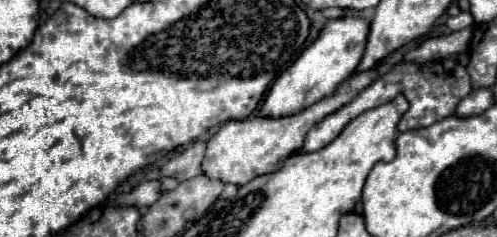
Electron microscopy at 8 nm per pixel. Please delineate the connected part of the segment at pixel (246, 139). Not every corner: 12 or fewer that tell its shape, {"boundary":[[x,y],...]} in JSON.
{"boundary":[[377,76],[277,120],[229,120],[207,142],[203,174],[243,186],[275,172],[319,120]]}

